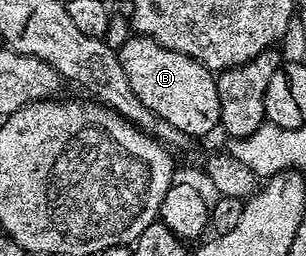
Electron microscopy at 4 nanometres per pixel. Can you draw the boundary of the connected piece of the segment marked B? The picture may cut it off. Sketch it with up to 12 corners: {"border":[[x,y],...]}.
{"border":[[154,37],[118,55],[133,94],[191,139],[220,128],[216,74]]}

